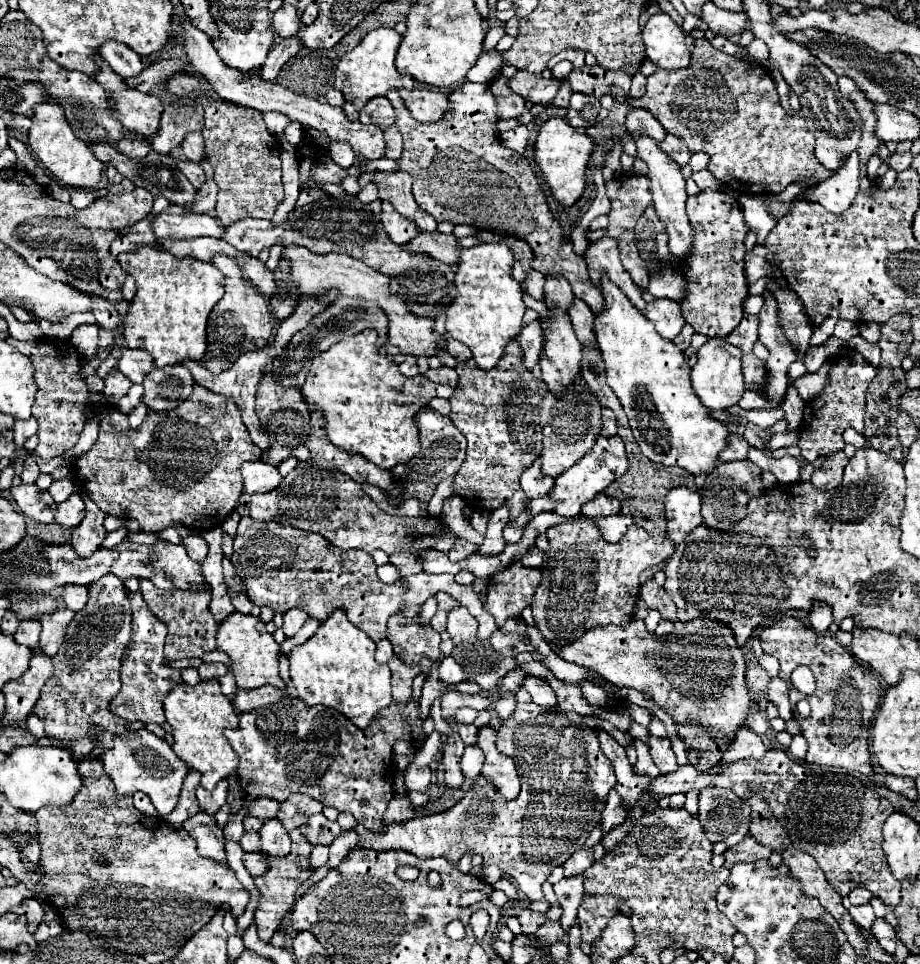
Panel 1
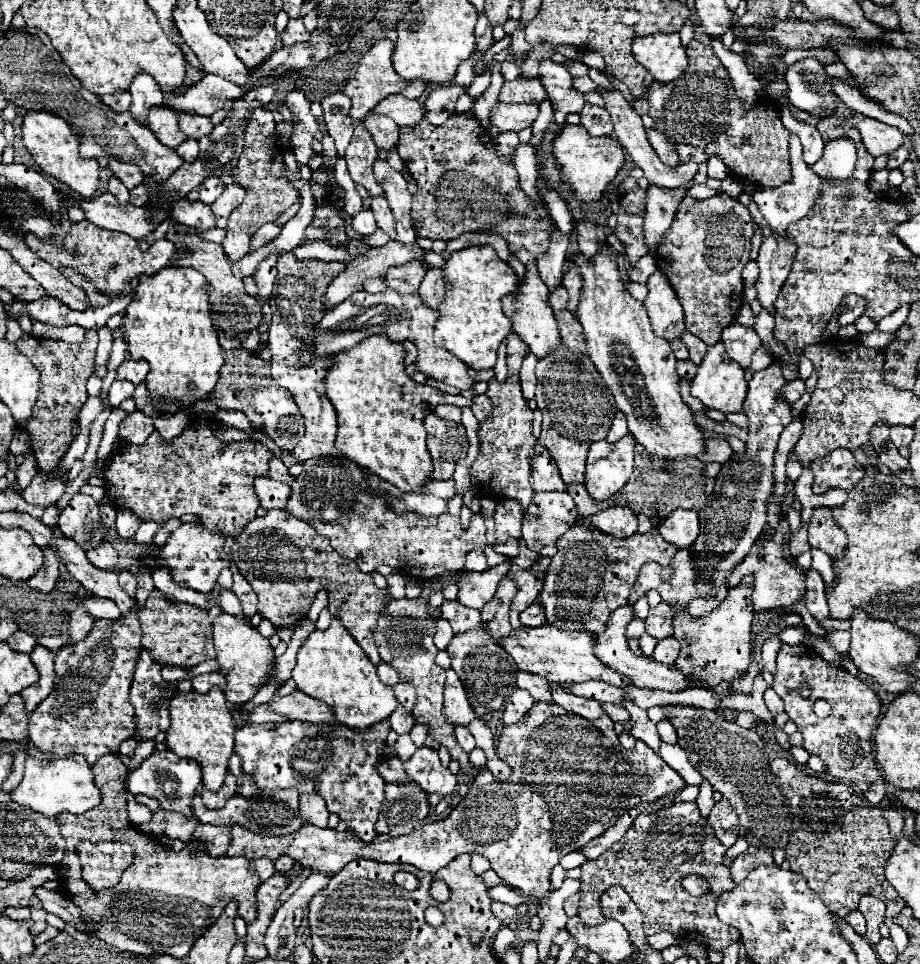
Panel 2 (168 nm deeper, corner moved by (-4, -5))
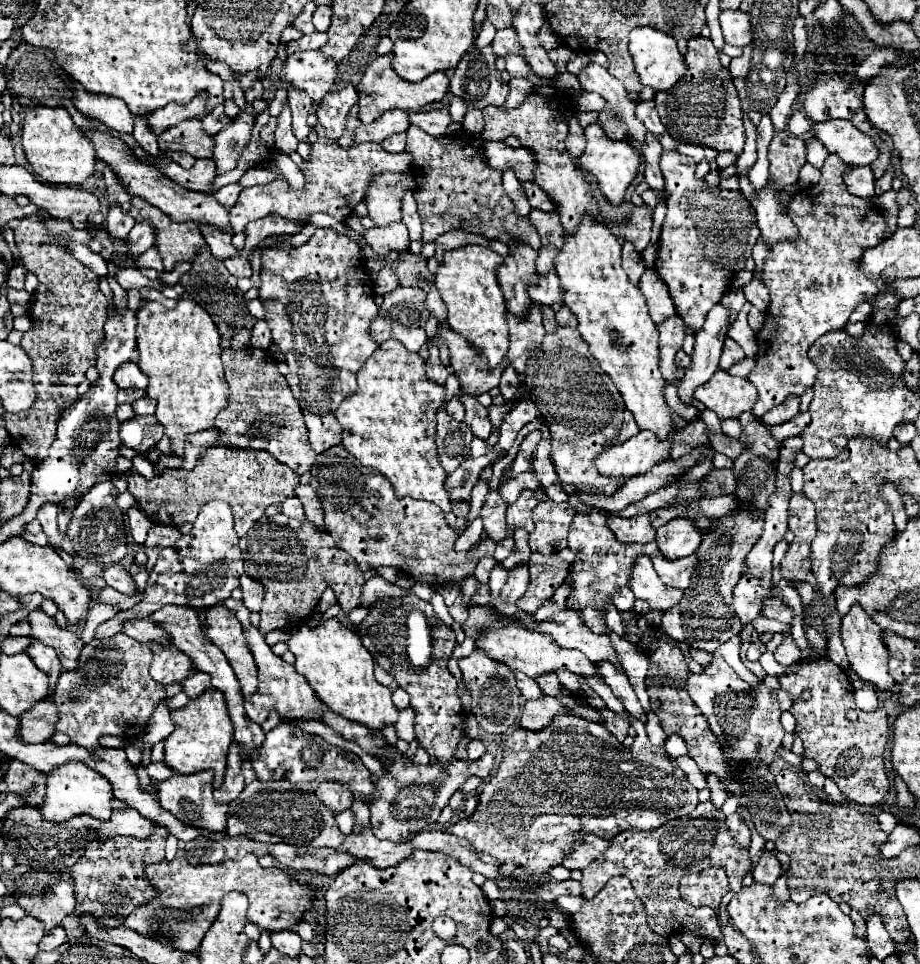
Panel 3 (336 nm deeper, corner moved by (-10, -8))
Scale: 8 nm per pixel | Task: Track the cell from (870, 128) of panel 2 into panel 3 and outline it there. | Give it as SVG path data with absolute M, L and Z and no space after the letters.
M827 120L827 122L819 122L813 126L815 138L819 138L829 152L835 152L843 158L843 162L851 162L853 166L867 166L871 162L875 162L875 158L879 158L879 148L875 146L875 140L867 134L863 134L861 130L857 130L851 122L847 120Z

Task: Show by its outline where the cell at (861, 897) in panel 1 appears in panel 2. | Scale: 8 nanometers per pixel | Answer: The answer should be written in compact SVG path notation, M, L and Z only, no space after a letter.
M865 895L865 897L861 897L857 909L859 909L859 911L865 915L865 919L867 919L867 933L865 933L865 937L869 939L871 945L877 945L879 939L881 939L881 935L879 935L879 925L881 925L883 919L885 919L885 903L879 901L879 899L875 899L875 897Z

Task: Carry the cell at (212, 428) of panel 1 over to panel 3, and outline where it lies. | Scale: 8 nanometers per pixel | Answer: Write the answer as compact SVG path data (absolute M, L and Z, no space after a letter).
M151 448L147 452L147 460L155 466L155 476L151 480L147 480L145 476L141 476L135 470L129 470L123 474L123 478L127 480L127 492L133 494L135 504L139 506L139 510L155 524L165 524L165 526L181 526L183 522L195 522L199 510L203 504L207 504L207 500L225 500L231 510L233 510L233 518L235 518L235 532L239 536L245 536L247 530L263 516L265 508L271 504L279 504L283 502L287 496L293 496L293 488L299 484L299 474L295 474L293 470L289 470L285 464L281 464L275 456L271 456L265 450L235 450L235 448L209 448L205 450L205 454L197 460L197 466L191 472L179 470L179 468L165 468L165 472L157 470L157 460L159 460L161 452L157 448Z

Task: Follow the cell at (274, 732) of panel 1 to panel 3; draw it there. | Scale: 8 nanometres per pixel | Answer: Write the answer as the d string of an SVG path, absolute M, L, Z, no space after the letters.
M281 722L271 732L267 732L265 742L251 754L249 760L259 782L289 780L305 792L317 790L317 786L323 782L339 782L341 786L347 786L353 792L353 804L349 808L355 814L353 834L363 834L365 826L369 824L369 802L365 802L365 798L375 794L375 784L371 782L371 772L363 766L357 754L339 746L331 746L321 736L307 734L289 722Z

